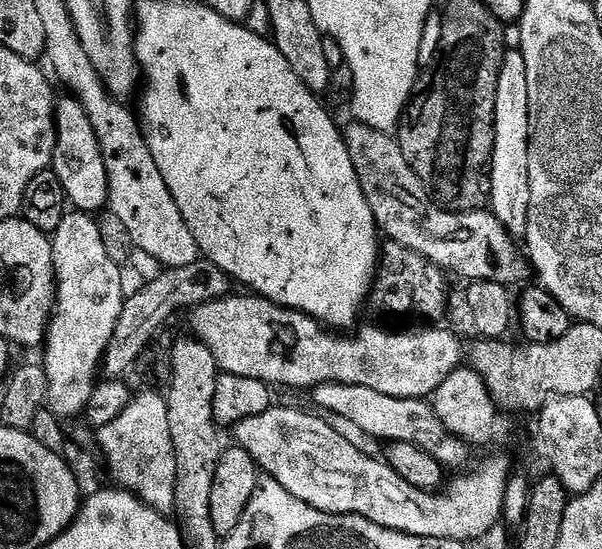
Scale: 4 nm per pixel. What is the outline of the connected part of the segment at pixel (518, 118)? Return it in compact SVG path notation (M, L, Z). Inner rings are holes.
M504 51L495 91L495 145L491 154L490 211L510 234L523 234L529 216L528 126L529 78L522 51Z

